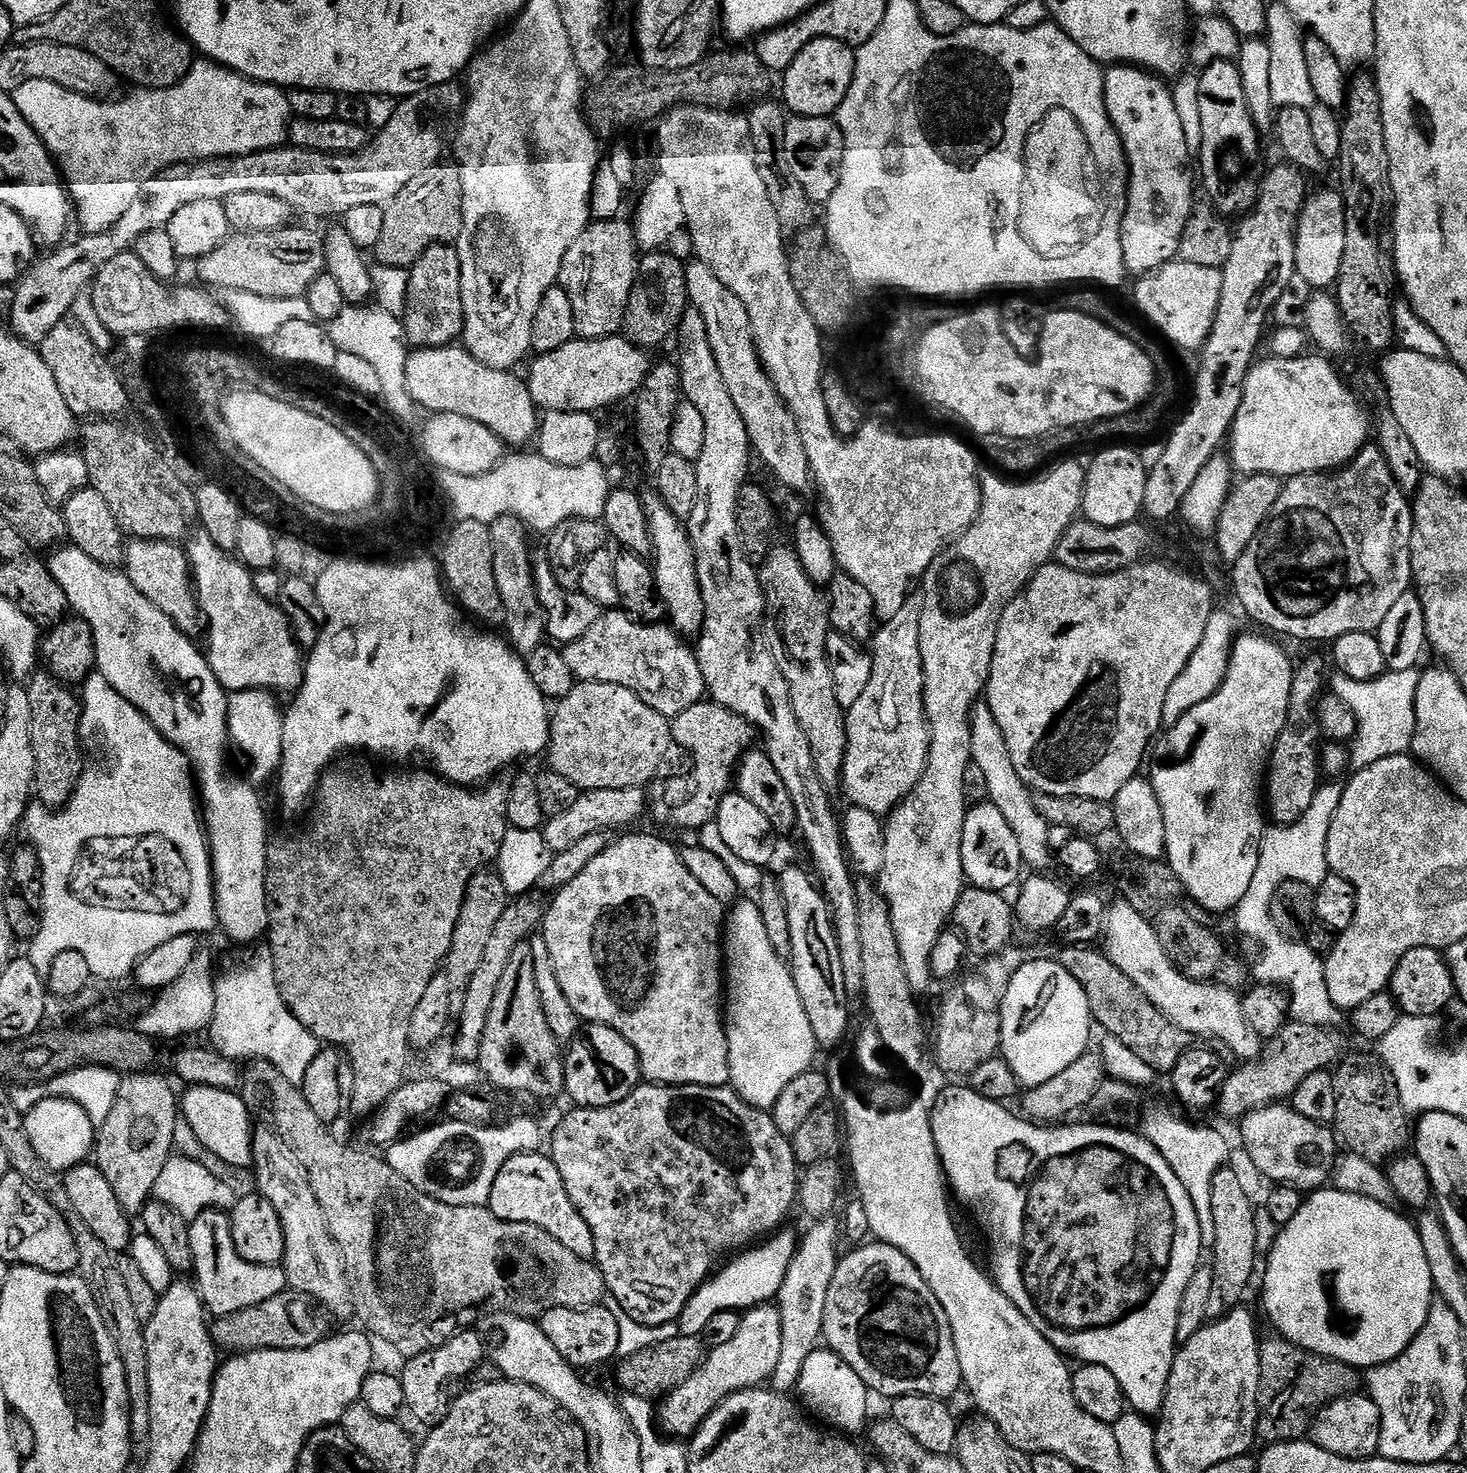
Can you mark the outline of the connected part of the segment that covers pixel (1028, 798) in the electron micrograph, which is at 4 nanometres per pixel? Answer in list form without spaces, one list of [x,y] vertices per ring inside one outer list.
[[[977,703],[972,709],[970,717],[972,726],[972,763],[981,768],[982,775],[986,778],[986,786],[990,790],[988,799],[999,812],[1002,818],[1014,830],[1014,838],[1018,838],[1018,850],[1022,854],[1025,865],[1032,870],[1044,870],[1048,863],[1053,863],[1054,851],[1047,842],[1047,834],[1050,825],[1042,814],[1038,814],[1036,796],[1027,784],[1022,782],[1018,770],[1014,770],[1014,762],[1010,758],[1010,746],[1006,746],[1006,738],[1002,734],[1002,726],[994,718],[994,714],[988,709],[987,703]]]

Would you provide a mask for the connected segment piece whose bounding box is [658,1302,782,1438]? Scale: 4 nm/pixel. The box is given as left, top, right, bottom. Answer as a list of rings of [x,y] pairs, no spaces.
[[[775,1303],[759,1304],[741,1315],[738,1341],[746,1340],[756,1340],[756,1364],[752,1364],[750,1357],[732,1352],[736,1350],[713,1351],[705,1355],[703,1364],[694,1375],[659,1401],[658,1424],[669,1437],[695,1436],[702,1422],[706,1422],[711,1412],[730,1394],[741,1392],[749,1385],[764,1386],[771,1381],[774,1370],[778,1370],[778,1358],[782,1354],[782,1314]]]

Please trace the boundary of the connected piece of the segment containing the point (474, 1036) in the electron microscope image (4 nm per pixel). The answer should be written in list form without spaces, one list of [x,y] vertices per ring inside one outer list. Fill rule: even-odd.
[[[535,895],[515,897],[509,903],[506,914],[498,918],[494,931],[488,941],[482,962],[470,978],[470,986],[466,988],[462,1010],[458,1013],[460,1025],[456,1028],[456,1044],[454,1055],[464,1061],[479,1061],[482,1050],[482,1034],[486,1034],[486,1022],[490,1022],[490,1006],[494,1006],[494,998],[498,994],[498,985],[502,983],[502,973],[514,954],[517,946],[522,946],[543,925],[546,911],[545,901],[535,900]]]

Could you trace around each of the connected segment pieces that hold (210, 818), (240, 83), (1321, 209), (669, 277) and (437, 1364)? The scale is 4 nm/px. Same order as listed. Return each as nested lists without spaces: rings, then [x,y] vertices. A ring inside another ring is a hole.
[[[64,546],[59,550],[51,553],[52,557],[47,557],[46,563],[50,574],[58,582],[58,586],[62,586],[62,590],[68,599],[68,607],[77,617],[87,622],[90,630],[93,631],[94,642],[96,643],[96,665],[99,675],[106,678],[106,682],[110,682],[110,686],[114,686],[114,690],[118,690],[118,694],[122,694],[122,698],[126,698],[126,702],[130,702],[142,715],[148,719],[152,725],[158,730],[158,734],[162,734],[162,738],[166,738],[173,744],[177,750],[188,760],[188,767],[194,777],[195,787],[198,789],[198,800],[202,805],[202,823],[206,829],[206,837],[208,850],[211,853],[211,874],[212,884],[216,889],[216,918],[219,927],[224,927],[224,932],[232,940],[237,940],[240,944],[248,944],[251,940],[256,940],[265,935],[268,930],[268,891],[266,890],[266,878],[268,877],[268,849],[270,847],[270,839],[268,840],[268,816],[264,813],[264,804],[260,801],[260,796],[251,788],[253,785],[247,779],[243,780],[240,776],[235,776],[228,769],[228,748],[230,749],[230,737],[228,735],[228,698],[229,693],[218,682],[218,678],[214,674],[214,670],[210,670],[208,665],[208,657],[203,651],[200,652],[194,645],[188,642],[189,637],[181,632],[180,628],[170,618],[166,618],[166,614],[162,614],[162,610],[158,610],[158,606],[154,606],[154,602],[150,602],[150,598],[146,598],[138,590],[138,586],[134,586],[134,582],[130,582],[130,578],[123,571],[107,568],[102,566],[102,562],[94,562],[94,558],[90,558],[90,554],[86,554],[82,550],[78,550],[74,546]]]
[[[207,58],[197,59],[189,73],[182,78],[180,84],[174,85],[172,88],[132,91],[134,92],[130,93],[129,96],[122,97],[121,100],[116,100],[117,98],[100,99],[71,92],[62,86],[54,86],[54,82],[35,80],[18,86],[18,90],[11,93],[16,109],[22,114],[22,118],[26,118],[30,127],[36,131],[38,138],[46,146],[46,150],[52,155],[57,168],[60,169],[61,177],[74,205],[74,216],[78,224],[80,220],[81,229],[79,231],[86,236],[103,236],[104,233],[112,229],[118,222],[118,218],[122,218],[122,214],[126,214],[126,210],[130,210],[134,198],[138,198],[138,190],[142,190],[145,182],[151,176],[157,176],[163,168],[169,168],[175,164],[187,164],[190,160],[213,160],[223,156],[245,156],[255,152],[265,152],[271,148],[281,147],[290,136],[290,121],[293,119],[293,114],[292,107],[288,105],[288,92],[285,89],[274,84],[263,84],[257,80],[251,80],[237,72],[230,72],[221,64],[215,64]]]
[[[1313,191],[1296,223],[1296,274],[1312,290],[1328,290],[1340,279],[1342,254],[1346,250],[1346,210],[1339,191]]]
[[[652,250],[640,256],[640,268],[630,290],[630,302],[624,315],[623,335],[631,344],[645,350],[653,350],[668,339],[673,339],[679,329],[684,311],[689,307],[686,286],[686,264],[668,250]]]
[[[461,1330],[455,1336],[448,1337],[448,1340],[434,1350],[426,1354],[418,1354],[407,1361],[404,1372],[399,1373],[402,1382],[402,1390],[406,1390],[406,1402],[404,1407],[407,1415],[414,1419],[421,1420],[427,1426],[435,1426],[446,1418],[450,1407],[450,1395],[447,1388],[455,1380],[468,1376],[484,1360],[484,1344],[476,1330]]]

